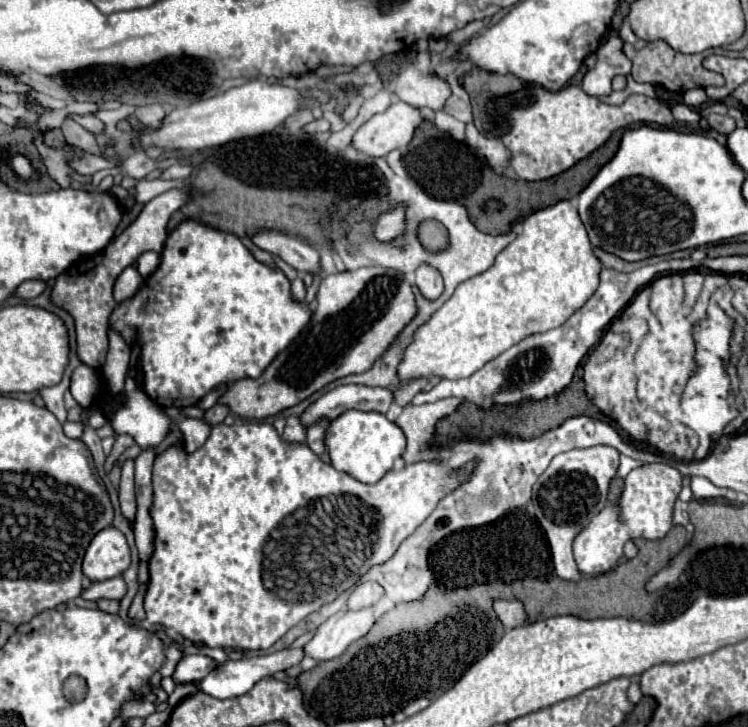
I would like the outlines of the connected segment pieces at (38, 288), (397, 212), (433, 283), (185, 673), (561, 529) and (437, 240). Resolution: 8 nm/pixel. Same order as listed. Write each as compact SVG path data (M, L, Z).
M35 279L35 281L25 281L25 283L21 283L21 285L17 287L15 295L21 297L21 299L35 299L35 297L41 295L45 289L47 289L47 283L45 283L45 281L39 281L39 279Z
M397 207L379 217L375 227L375 237L379 241L391 241L395 235L401 235L403 229L405 229L405 211L403 207Z
M421 265L417 269L417 279L415 279L417 289L421 291L421 295L429 301L435 301L441 297L443 293L443 279L439 275L437 269L429 267L429 265Z
M183 655L179 661L173 679L177 683L199 683L203 677L207 677L217 667L215 659L205 655Z
M597 445L589 449L571 449L553 457L545 473L533 485L535 517L549 535L553 567L561 579L579 581L581 573L573 559L573 539L607 503L607 487L619 467L619 453L613 447Z
M423 221L419 225L419 241L429 253L437 253L449 247L449 233L437 221Z

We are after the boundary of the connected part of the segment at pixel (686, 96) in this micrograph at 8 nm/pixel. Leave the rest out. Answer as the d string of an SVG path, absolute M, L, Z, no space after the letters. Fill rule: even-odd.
M701 87L689 89L689 91L683 93L683 103L689 105L689 107L693 107L693 109L699 109L705 103L705 99L707 99L707 95L705 95L705 91Z

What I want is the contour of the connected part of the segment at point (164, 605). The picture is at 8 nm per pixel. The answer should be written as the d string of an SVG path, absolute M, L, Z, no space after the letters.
M243 421L243 423L237 423L237 427L235 427L235 425L229 427L229 425L221 423L221 425L213 427L209 439L207 439L197 451L193 451L193 453L185 453L181 445L173 445L173 449L165 449L165 453L159 453L159 455L155 457L155 465L153 465L153 491L155 491L155 501L153 501L151 517L153 517L153 521L155 521L155 551L153 551L153 557L151 557L151 561L149 561L149 579L151 579L151 583L149 583L149 587L147 587L147 597L145 597L147 621L149 621L149 623L157 623L157 625L161 625L161 627L171 627L171 629L175 629L177 633L181 633L185 639L191 639L195 645L201 643L201 645L207 645L207 647L221 647L221 649L235 647L235 649L243 649L243 651L269 649L277 639L281 639L291 627L295 627L299 621L303 621L309 613L317 611L317 609L319 609L321 605L325 605L325 603L331 603L333 599L337 599L339 593L343 593L343 591L347 591L351 585L355 585L355 583L369 571L369 567L379 565L379 563L385 563L385 561L397 551L397 547L401 545L401 541L407 539L407 537L431 515L431 511L437 507L437 503L439 503L443 497L447 497L447 495L453 493L459 485L463 485L465 481L471 479L473 469L475 469L475 461L467 461L461 469L451 471L451 469L447 469L447 465L441 463L441 461L417 461L417 463L413 463L413 465L405 465L402 458L399 458L395 461L393 469L386 473L381 481L377 481L377 483L373 483L373 485L367 485L367 483L361 483L361 481L357 481L357 479L353 479L351 475L347 475L347 473L343 473L343 471L333 469L333 465L323 463L305 443L287 443L287 441L283 441L271 423L245 423L245 421Z

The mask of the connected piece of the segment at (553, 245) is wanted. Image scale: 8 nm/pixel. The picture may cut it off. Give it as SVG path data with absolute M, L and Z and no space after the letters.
M559 201L531 213L523 221L521 235L517 235L517 239L497 255L495 265L485 273L461 283L453 297L413 333L413 339L397 367L397 377L401 377L401 381L413 381L421 377L463 379L473 375L487 361L501 355L521 339L563 325L595 293L599 273L601 261L593 253L593 245L585 233L585 225L577 213L575 201Z

